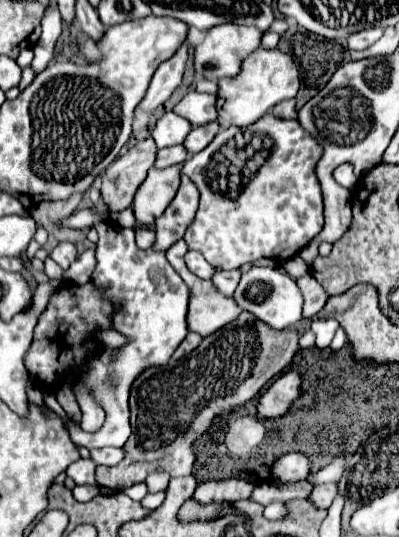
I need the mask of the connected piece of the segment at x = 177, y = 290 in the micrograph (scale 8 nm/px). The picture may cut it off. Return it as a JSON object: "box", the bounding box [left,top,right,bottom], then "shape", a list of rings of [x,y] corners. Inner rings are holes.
{"box":[79,220,189,448],"shape":[[[113,220],[99,222],[99,242],[95,244],[97,266],[91,274],[93,286],[97,286],[113,304],[113,328],[127,338],[127,344],[117,348],[103,346],[91,362],[89,374],[85,374],[85,386],[105,410],[105,424],[95,434],[85,434],[79,442],[85,448],[123,446],[131,434],[129,426],[129,388],[133,382],[153,366],[165,366],[175,348],[187,336],[187,304],[189,288],[175,274],[167,262],[165,252],[139,250],[135,246],[135,230],[123,228]]]}

